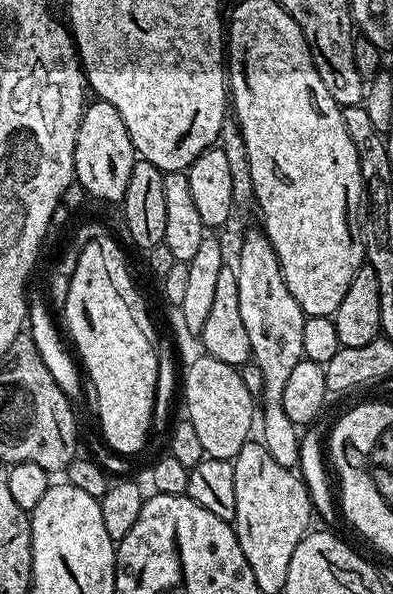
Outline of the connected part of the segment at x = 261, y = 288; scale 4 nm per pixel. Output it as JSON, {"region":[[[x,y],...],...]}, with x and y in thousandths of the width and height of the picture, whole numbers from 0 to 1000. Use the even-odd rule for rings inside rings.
{"region":[[[669,391],[641,392],[618,406],[606,439],[601,471],[608,483],[611,545],[628,576],[634,571],[649,591],[644,606],[669,631],[672,652],[662,663],[669,729],[662,736],[679,759],[712,783],[751,788],[763,771],[763,729],[756,717],[728,702],[715,675],[740,623],[774,599],[768,561],[779,532],[738,490],[730,485],[718,487],[715,446],[692,409]],[[712,490],[730,513],[728,532],[692,530],[692,503],[707,502]]]}

